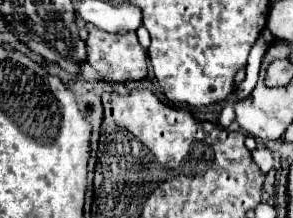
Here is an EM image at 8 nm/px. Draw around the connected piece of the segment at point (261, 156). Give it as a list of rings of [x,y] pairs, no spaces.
[[[255,149],[253,151],[253,159],[255,159],[255,163],[259,165],[259,169],[264,174],[269,173],[273,169],[273,153],[269,149]]]

